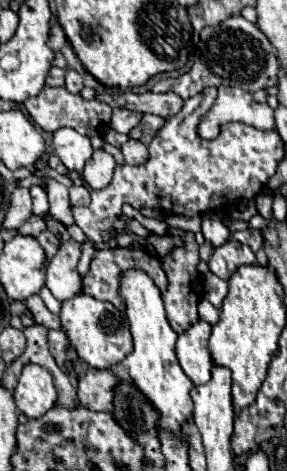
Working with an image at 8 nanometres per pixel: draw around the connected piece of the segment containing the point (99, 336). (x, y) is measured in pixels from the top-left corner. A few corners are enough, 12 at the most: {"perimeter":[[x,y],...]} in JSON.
{"perimeter":[[79,292],[59,318],[79,358],[109,370],[131,352],[127,316]]}

